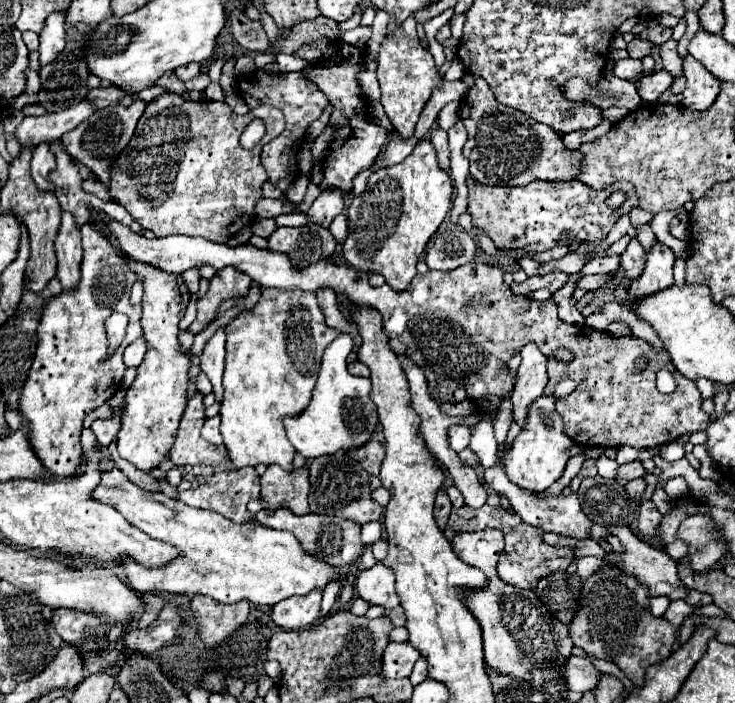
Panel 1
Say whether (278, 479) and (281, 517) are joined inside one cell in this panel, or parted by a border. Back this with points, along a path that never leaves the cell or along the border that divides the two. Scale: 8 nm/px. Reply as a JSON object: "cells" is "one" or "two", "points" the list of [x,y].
{"cells":"two","points":[[265,509],[268,509],[270,511],[276,510],[276,508],[284,507],[289,508],[292,512],[294,512],[294,514],[304,515],[310,513]]}

